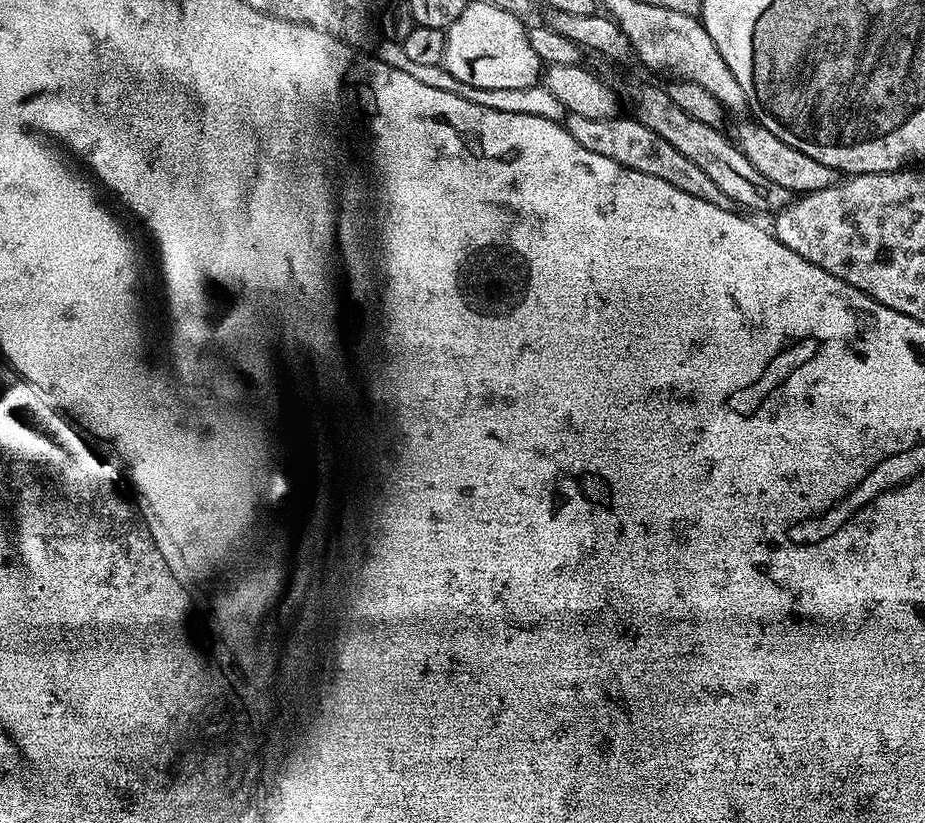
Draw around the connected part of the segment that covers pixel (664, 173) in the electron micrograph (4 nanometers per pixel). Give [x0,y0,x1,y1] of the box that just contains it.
[562,112,746,216]

